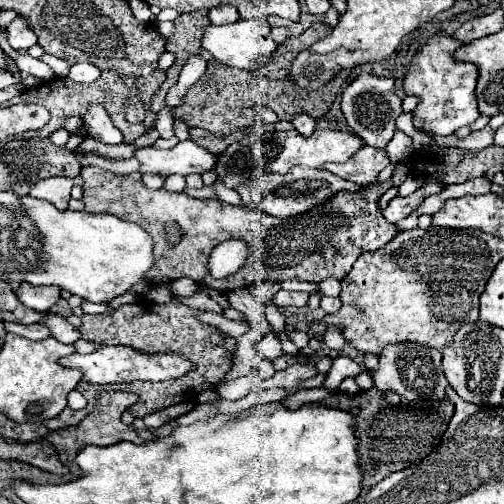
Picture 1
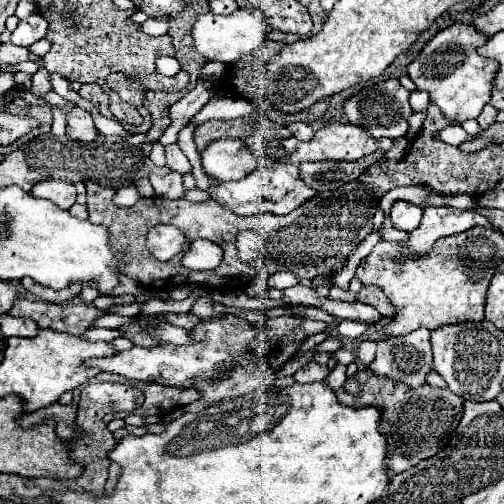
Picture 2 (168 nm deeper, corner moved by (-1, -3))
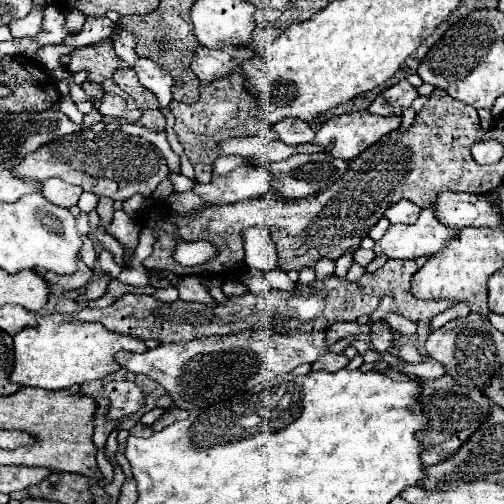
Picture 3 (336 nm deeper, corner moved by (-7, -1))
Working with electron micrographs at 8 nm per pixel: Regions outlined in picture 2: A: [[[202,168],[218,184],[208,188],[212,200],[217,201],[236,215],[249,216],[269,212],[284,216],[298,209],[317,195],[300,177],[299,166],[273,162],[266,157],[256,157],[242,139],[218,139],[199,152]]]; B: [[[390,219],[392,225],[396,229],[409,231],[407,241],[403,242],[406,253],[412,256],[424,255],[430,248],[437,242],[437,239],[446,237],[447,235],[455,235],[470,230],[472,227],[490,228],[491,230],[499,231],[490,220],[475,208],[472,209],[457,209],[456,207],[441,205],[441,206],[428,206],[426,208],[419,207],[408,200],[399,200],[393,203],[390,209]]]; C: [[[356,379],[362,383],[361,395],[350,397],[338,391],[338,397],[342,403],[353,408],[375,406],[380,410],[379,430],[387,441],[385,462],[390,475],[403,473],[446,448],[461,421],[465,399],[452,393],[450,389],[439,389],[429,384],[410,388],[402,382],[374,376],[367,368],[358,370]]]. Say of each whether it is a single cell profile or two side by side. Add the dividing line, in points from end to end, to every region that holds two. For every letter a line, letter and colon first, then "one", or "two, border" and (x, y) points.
A: two, border (273, 162), (271, 165), (256, 167), (244, 176), (234, 180), (218, 182)
B: two, border (423, 208), (420, 221), (411, 232)
C: one

